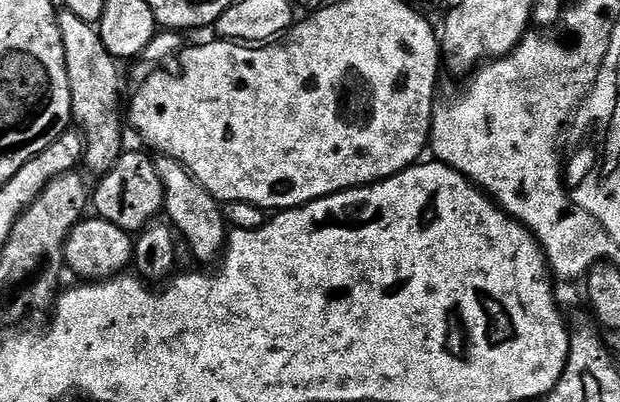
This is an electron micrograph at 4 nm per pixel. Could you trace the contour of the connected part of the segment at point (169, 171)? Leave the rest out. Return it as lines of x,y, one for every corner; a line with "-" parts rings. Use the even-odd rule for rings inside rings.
159,155
155,159
155,172
161,179
165,215
172,228
189,241
192,253
200,264
210,264
207,263
210,259
218,260
229,234
229,227
220,204
177,160
167,155

